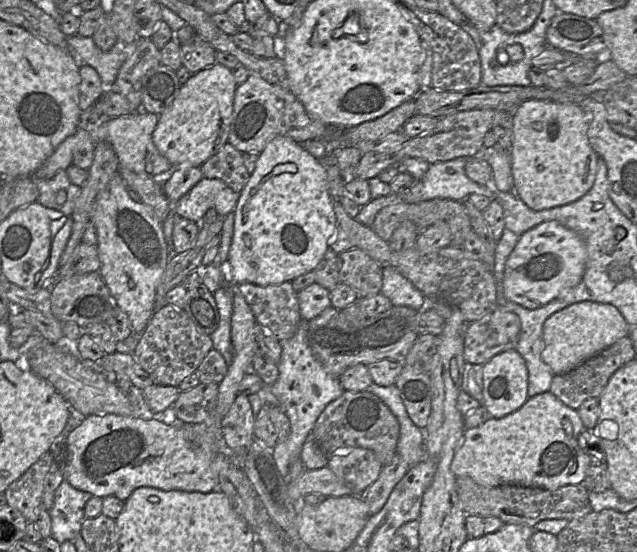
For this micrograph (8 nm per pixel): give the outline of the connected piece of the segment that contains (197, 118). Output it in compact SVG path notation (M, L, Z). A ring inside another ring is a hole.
M215 63L192 74L172 103L159 115L152 140L174 166L201 167L227 142L236 87L232 70Z

